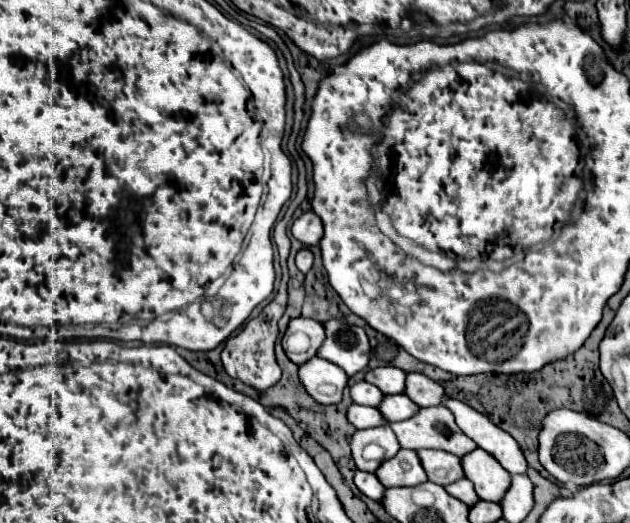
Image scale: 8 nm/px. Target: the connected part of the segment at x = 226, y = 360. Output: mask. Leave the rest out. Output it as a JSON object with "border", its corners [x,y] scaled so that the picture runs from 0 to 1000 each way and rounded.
{"border":[[[449,526],[449,537],[443,545],[443,556],[440,564],[433,568],[430,579],[424,579],[417,587],[417,595],[392,614],[392,621],[386,625],[386,633],[373,644],[367,644],[360,656],[357,656],[357,667],[351,671],[351,694],[360,709],[363,721],[370,725],[383,725],[386,732],[411,744],[411,748],[421,748],[424,740],[433,740],[443,725],[446,725],[446,706],[437,690],[437,648],[440,648],[440,614],[446,610],[449,595],[452,595],[452,583],[456,583],[456,526]]]}

